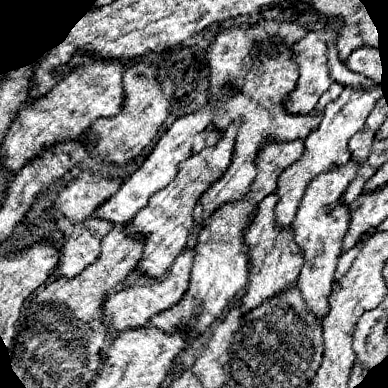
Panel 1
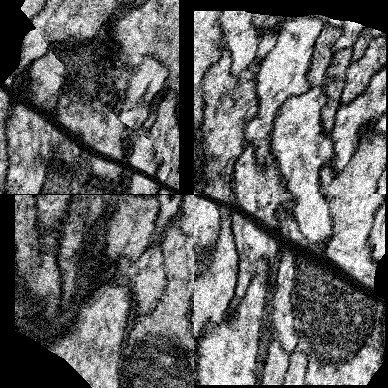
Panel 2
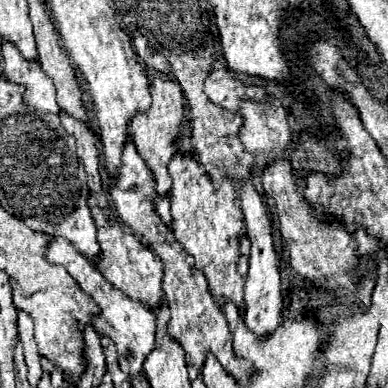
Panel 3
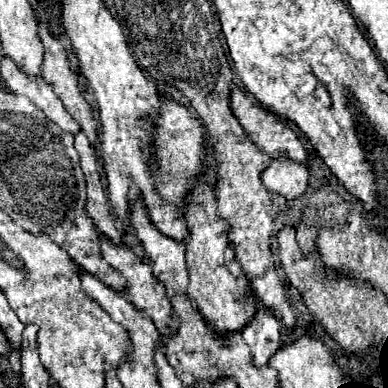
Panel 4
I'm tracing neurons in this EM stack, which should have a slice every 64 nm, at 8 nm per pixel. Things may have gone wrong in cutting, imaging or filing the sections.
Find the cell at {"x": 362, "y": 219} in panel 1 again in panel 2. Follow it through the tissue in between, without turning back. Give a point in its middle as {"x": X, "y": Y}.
{"x": 380, "y": 95}

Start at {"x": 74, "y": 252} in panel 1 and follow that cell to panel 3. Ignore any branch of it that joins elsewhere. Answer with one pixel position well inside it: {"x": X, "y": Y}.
{"x": 227, "y": 93}

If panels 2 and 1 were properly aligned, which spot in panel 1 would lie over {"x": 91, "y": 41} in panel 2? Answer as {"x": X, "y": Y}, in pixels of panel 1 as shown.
{"x": 196, "y": 26}

